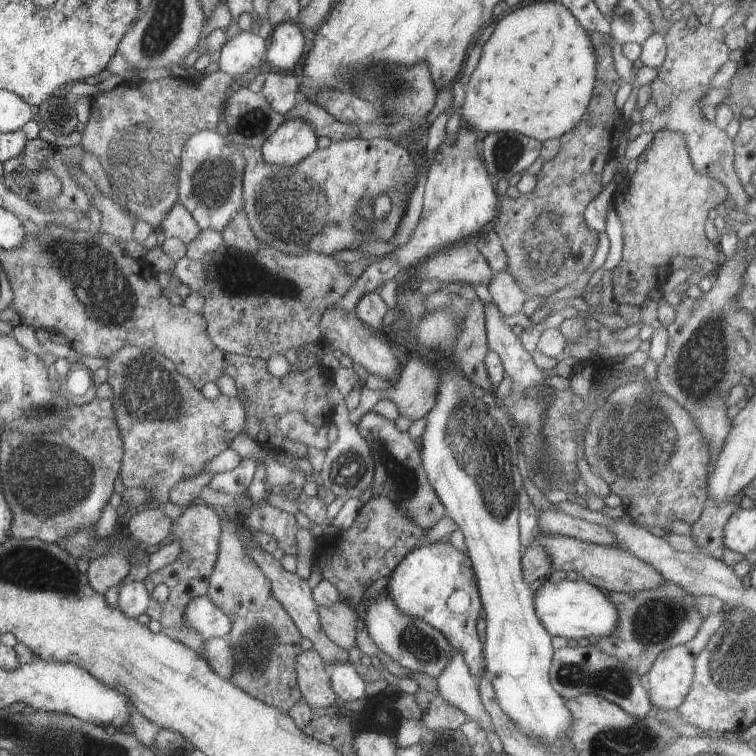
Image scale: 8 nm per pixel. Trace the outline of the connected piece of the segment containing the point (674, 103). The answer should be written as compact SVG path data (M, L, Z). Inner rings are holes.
M686 18L672 21L671 28L663 35L667 56L662 67L658 69L656 80L651 83L650 101L666 115L668 119L666 128L685 136L689 154L699 172L707 173L724 183L730 192L728 200L734 200L736 210L744 210L750 197L735 172L733 140L724 130L720 131L714 122L708 121L701 115L701 101L712 89L712 79L718 70L730 61L731 51L725 42L727 34L723 28L714 30L711 24L700 24L697 29L691 30Z

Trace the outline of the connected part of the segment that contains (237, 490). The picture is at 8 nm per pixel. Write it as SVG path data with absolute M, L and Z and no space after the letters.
M254 457L242 458L236 469L212 476L209 486L213 490L230 495L246 494L257 468Z

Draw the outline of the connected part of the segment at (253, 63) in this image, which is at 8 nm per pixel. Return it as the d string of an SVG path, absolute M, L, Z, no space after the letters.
M239 32L235 38L226 41L220 52L214 55L220 71L243 79L246 73L251 73L254 68L264 62L267 54L268 39L264 40L257 32Z

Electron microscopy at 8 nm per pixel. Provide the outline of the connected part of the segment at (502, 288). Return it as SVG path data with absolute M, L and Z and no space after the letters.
M500 271L494 274L488 284L493 304L504 315L517 315L522 313L522 308L532 296L519 288L515 279L508 271Z

